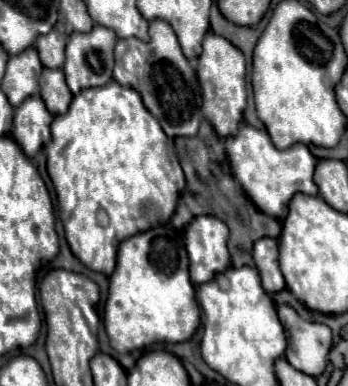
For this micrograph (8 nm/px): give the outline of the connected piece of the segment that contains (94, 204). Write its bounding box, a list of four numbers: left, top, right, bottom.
[44,81,185,273]

